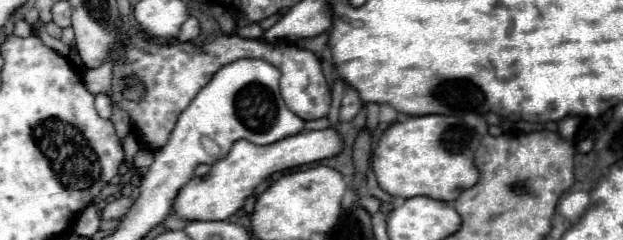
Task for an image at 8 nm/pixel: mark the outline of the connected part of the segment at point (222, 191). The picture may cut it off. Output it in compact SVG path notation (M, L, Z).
M334 129L324 131L304 131L272 145L254 145L250 141L238 141L232 145L230 153L214 163L204 177L194 177L174 201L174 213L186 221L224 221L244 207L246 197L272 173L310 165L314 161L336 155L342 149L340 135Z

